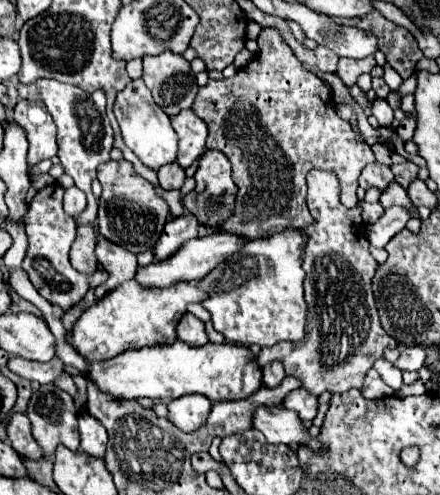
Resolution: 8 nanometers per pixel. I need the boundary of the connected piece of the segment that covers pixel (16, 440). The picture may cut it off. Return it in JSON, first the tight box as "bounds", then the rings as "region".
{"bounds":[7,414,41,460],"region":[[[13,414],[7,422],[7,436],[9,444],[15,452],[19,452],[23,458],[29,460],[41,460],[41,446],[37,446],[37,440],[31,434],[31,422],[25,414]]]}

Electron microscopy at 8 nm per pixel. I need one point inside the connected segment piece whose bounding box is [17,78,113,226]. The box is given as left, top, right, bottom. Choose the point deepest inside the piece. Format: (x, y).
(85, 138)

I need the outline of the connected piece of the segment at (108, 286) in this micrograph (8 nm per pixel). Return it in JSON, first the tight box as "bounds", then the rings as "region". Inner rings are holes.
{"bounds":[93,222,137,290],"region":[[[97,222],[93,224],[95,234],[97,234],[97,250],[95,256],[103,270],[109,274],[109,280],[103,284],[103,290],[113,290],[121,282],[131,280],[133,274],[137,272],[137,256],[131,254],[129,250],[101,238],[101,232],[97,230]]]}

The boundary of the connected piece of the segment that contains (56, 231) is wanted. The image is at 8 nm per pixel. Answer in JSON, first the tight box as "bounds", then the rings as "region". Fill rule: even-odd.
{"bounds":[23,182,89,310],"region":[[[53,182],[53,184],[47,184],[45,188],[41,188],[33,196],[29,214],[25,218],[29,248],[27,248],[27,254],[23,260],[23,268],[29,274],[29,280],[33,282],[37,292],[47,302],[51,302],[53,306],[59,306],[63,310],[69,310],[87,294],[89,284],[77,270],[73,270],[73,266],[69,262],[69,250],[75,242],[77,226],[75,226],[75,220],[63,212],[63,206],[61,206],[63,192],[65,192],[63,186]]]}

